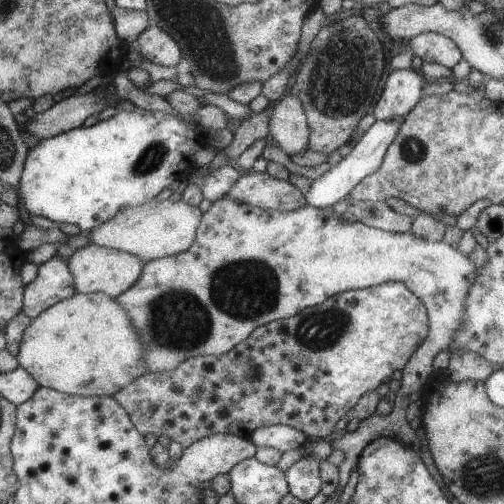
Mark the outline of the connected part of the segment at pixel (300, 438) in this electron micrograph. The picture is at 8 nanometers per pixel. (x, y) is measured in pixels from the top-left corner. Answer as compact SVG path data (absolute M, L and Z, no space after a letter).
M283 425L261 426L249 435L249 442L256 448L272 448L280 453L301 447L307 441L303 432Z

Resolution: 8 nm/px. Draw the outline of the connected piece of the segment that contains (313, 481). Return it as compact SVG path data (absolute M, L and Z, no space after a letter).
M313 456L301 457L284 471L288 492L307 503L320 491L320 462Z

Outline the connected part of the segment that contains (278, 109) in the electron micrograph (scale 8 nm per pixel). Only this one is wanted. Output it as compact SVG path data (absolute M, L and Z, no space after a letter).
M282 96L271 110L269 132L271 140L288 156L307 149L307 121L297 96Z

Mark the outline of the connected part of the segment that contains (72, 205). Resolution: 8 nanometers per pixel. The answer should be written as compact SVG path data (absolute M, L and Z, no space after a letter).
M135 108L132 111L118 110L106 120L99 120L88 128L72 128L67 132L40 139L37 146L26 152L23 170L17 182L16 194L27 214L43 216L56 225L61 222L78 226L89 232L107 222L127 206L139 206L153 199L161 190L168 188L175 179L183 179L189 166L189 154L183 150L183 138L189 138L190 117L181 118L153 110Z

